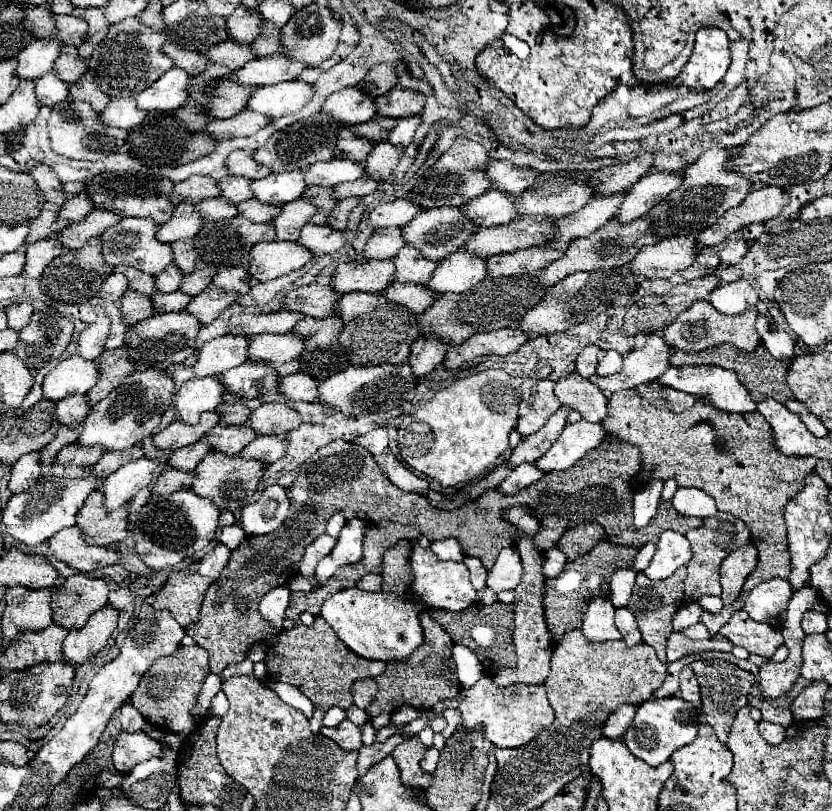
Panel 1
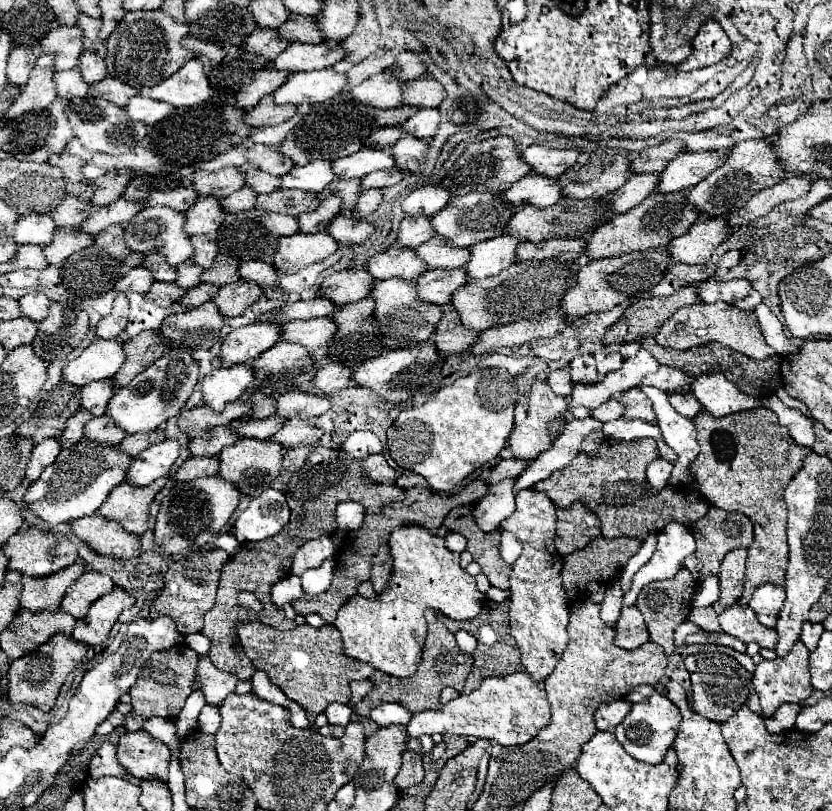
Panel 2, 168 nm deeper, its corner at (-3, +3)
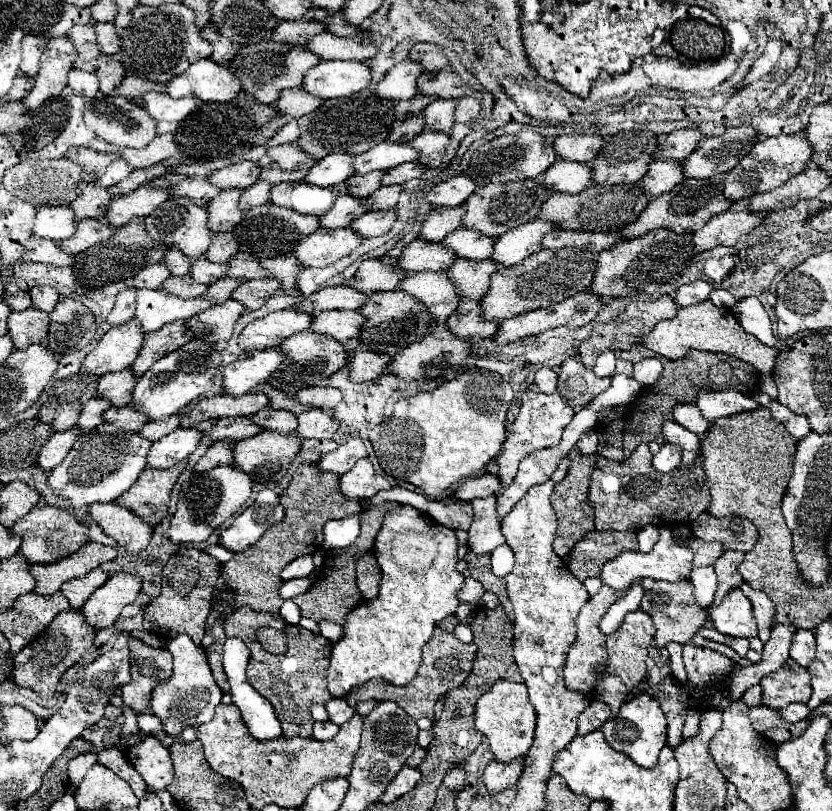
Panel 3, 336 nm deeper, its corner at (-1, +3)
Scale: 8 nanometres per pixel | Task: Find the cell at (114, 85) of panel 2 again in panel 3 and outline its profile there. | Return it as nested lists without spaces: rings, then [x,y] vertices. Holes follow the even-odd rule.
[[[126,76],[122,86],[116,88],[116,94],[124,96],[124,98],[130,98],[132,102],[140,104],[142,102],[142,94],[150,92],[150,90],[156,90],[156,92],[164,92],[166,90],[166,84],[160,84],[160,82],[152,82],[148,78],[140,78],[140,76]]]

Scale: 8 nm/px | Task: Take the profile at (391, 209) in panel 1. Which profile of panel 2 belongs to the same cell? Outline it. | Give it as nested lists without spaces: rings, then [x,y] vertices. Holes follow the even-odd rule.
[[[424,186],[410,194],[410,198],[402,204],[402,212],[406,216],[432,216],[442,210],[442,206],[450,202],[450,198],[450,192],[444,188]]]

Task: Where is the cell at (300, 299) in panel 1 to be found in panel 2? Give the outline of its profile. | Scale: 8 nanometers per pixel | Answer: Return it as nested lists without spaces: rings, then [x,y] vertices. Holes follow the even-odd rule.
[[[364,270],[336,272],[324,278],[324,282],[320,284],[320,296],[330,298],[340,308],[366,298],[372,290],[372,282],[374,278]]]

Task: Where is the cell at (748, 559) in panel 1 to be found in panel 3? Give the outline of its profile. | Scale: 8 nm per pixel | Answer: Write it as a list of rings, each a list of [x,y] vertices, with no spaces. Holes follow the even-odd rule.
[[[726,550],[716,562],[714,562],[714,570],[716,570],[716,576],[718,576],[718,588],[716,588],[716,596],[714,596],[714,602],[720,602],[720,598],[724,598],[728,594],[728,590],[732,588],[738,588],[744,580],[738,572],[738,566],[744,558],[744,552],[732,552],[732,550]]]

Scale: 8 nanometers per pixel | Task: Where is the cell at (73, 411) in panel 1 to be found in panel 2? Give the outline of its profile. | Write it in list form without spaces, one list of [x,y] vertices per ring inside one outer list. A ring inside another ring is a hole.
[[[110,380],[90,382],[80,388],[80,408],[88,410],[92,416],[102,416],[106,412],[106,404],[112,394],[114,388]]]

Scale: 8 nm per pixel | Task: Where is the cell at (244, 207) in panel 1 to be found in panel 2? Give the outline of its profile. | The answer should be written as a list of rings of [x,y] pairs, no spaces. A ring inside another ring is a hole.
[[[274,190],[270,194],[260,194],[256,198],[258,210],[290,214],[290,216],[314,210],[318,204],[320,204],[318,194],[310,194],[304,190]]]

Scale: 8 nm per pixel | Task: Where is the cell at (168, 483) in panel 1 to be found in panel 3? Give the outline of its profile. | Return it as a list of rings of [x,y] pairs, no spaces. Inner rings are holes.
[[[220,440],[220,442],[214,442],[208,452],[198,460],[196,464],[196,472],[206,472],[206,470],[212,470],[216,466],[226,466],[226,464],[234,464],[234,456],[232,456],[232,450],[234,450],[234,442],[228,442],[228,440]]]

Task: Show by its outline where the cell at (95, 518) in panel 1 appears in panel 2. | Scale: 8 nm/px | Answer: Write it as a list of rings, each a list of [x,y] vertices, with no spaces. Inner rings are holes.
[[[160,478],[150,486],[130,486],[128,482],[122,482],[108,494],[106,502],[102,502],[98,514],[122,524],[130,534],[142,534],[146,530],[148,506],[164,482],[166,478]]]

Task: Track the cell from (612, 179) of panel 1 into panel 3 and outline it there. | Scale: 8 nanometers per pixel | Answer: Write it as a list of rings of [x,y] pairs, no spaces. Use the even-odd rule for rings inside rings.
[[[686,128],[686,130],[674,130],[666,136],[664,142],[660,142],[656,150],[656,160],[678,160],[684,162],[688,154],[692,154],[704,134],[698,128]]]

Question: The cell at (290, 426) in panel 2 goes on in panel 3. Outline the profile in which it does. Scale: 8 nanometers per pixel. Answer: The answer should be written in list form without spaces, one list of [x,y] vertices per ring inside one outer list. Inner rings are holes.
[[[312,408],[312,410],[306,410],[298,416],[298,430],[296,434],[300,438],[332,438],[332,434],[338,430],[338,420],[326,412],[326,410],[320,410],[320,408]]]

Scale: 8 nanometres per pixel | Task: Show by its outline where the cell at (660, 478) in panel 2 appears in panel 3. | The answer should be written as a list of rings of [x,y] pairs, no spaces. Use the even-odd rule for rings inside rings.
[[[666,442],[658,450],[658,454],[654,454],[654,468],[658,472],[672,472],[680,462],[682,462],[682,454],[680,454],[680,446],[676,444]]]

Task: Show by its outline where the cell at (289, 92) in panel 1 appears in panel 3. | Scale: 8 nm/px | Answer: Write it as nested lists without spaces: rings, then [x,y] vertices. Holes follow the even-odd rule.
[[[328,60],[308,70],[302,88],[318,98],[352,96],[370,86],[370,66],[360,60]]]

